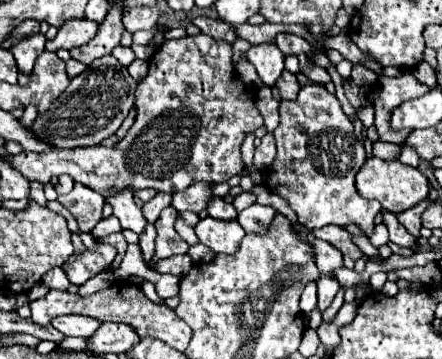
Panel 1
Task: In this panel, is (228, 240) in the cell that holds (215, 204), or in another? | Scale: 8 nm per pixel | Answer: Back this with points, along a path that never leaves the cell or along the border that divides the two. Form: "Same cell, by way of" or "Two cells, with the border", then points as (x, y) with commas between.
Two cells, with the border (209, 216), (213, 217), (214, 219), (219, 219), (222, 221), (237, 220)

